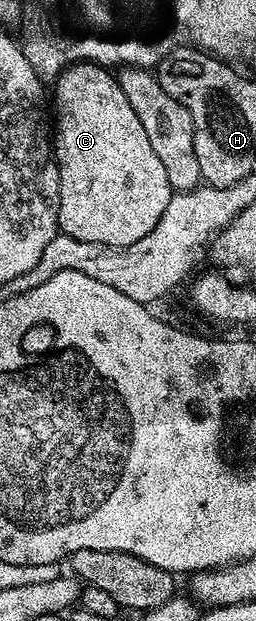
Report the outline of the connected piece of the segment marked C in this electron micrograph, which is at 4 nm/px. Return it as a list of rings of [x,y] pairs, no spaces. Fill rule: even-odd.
[[[77,62],[68,65],[54,81],[56,87],[56,112],[54,108],[54,155],[56,165],[60,167],[60,227],[59,231],[70,238],[78,238],[82,242],[102,242],[106,246],[130,246],[138,242],[138,238],[146,238],[154,226],[158,226],[158,218],[166,214],[166,206],[170,202],[173,190],[170,178],[166,178],[166,169],[158,154],[154,154],[154,146],[150,146],[150,138],[146,138],[146,130],[134,114],[134,106],[130,106],[130,98],[122,94],[122,86],[115,75],[112,76],[107,67],[91,62]]]

